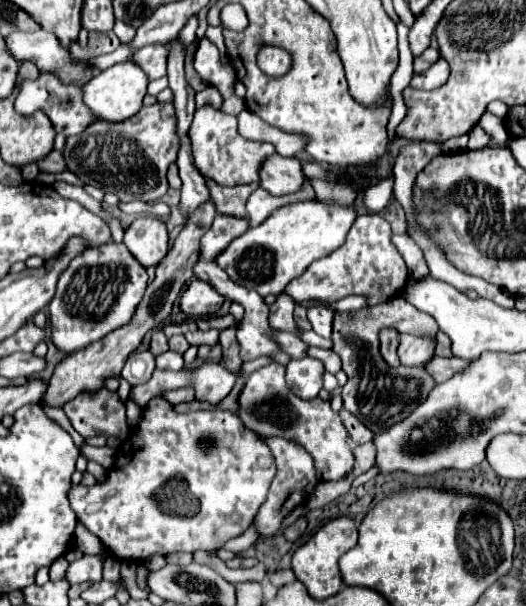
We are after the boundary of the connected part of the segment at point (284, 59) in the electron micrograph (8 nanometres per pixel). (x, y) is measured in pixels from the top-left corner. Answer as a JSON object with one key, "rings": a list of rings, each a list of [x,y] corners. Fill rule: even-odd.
{"rings":[[[263,45],[257,56],[257,64],[266,75],[280,77],[290,69],[290,55],[280,47]]]}

